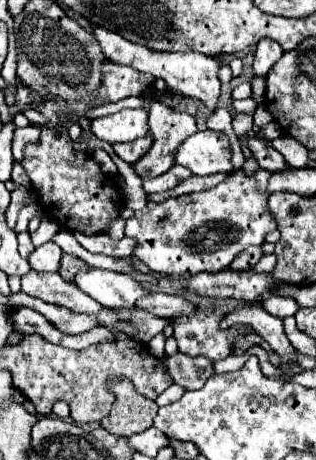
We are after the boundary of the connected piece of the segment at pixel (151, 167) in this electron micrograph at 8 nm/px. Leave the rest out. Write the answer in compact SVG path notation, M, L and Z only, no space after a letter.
M152 103L148 113L148 125L152 135L152 147L148 153L132 165L132 171L140 179L152 179L166 173L174 165L176 149L196 133L196 121L188 113L180 113L164 103Z

